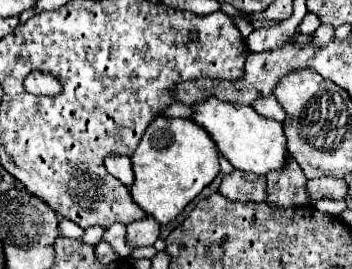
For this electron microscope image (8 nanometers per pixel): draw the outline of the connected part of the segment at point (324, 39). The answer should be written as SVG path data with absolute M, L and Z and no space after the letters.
M321 24L314 33L314 40L317 46L324 47L328 45L334 37L334 31L331 25Z

